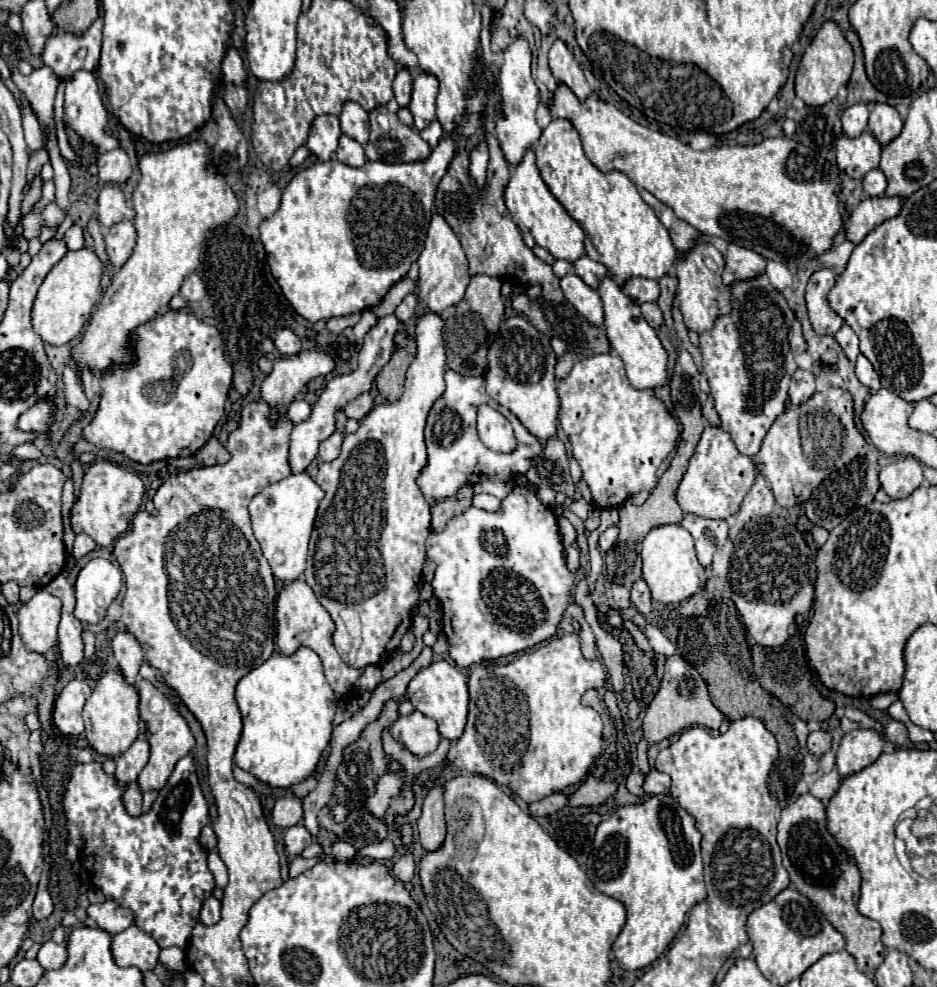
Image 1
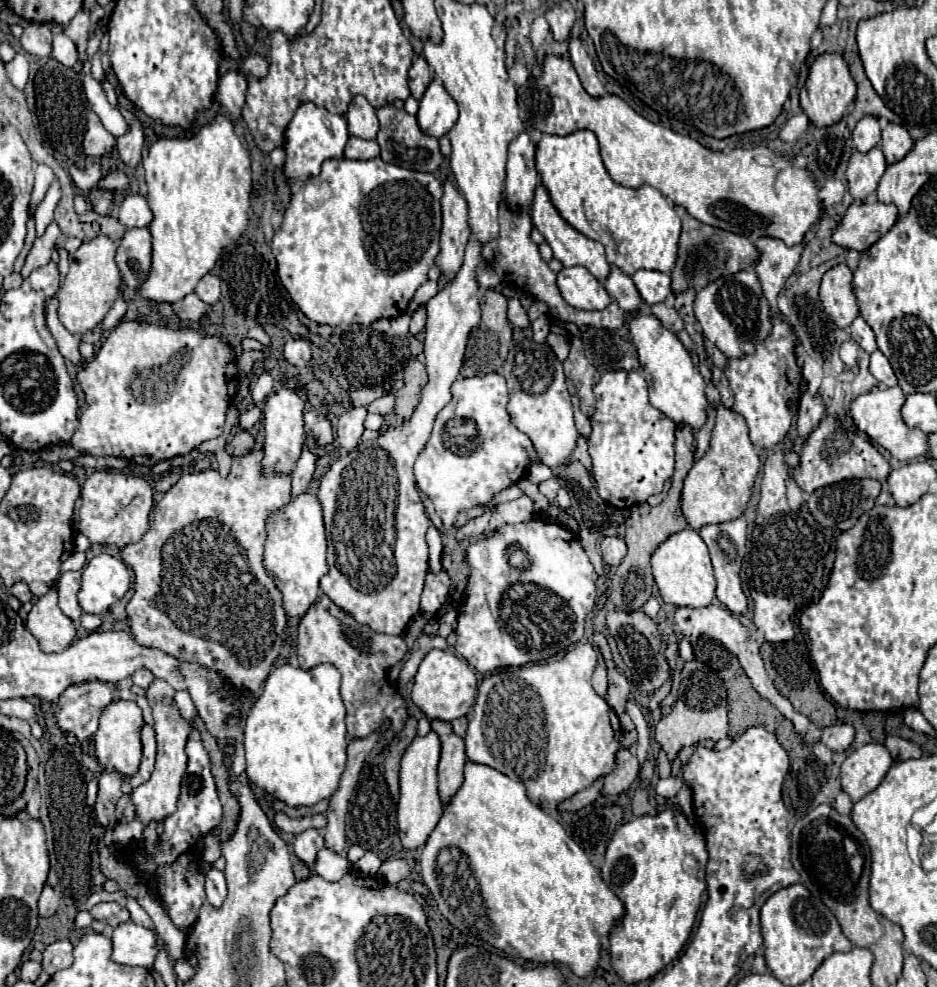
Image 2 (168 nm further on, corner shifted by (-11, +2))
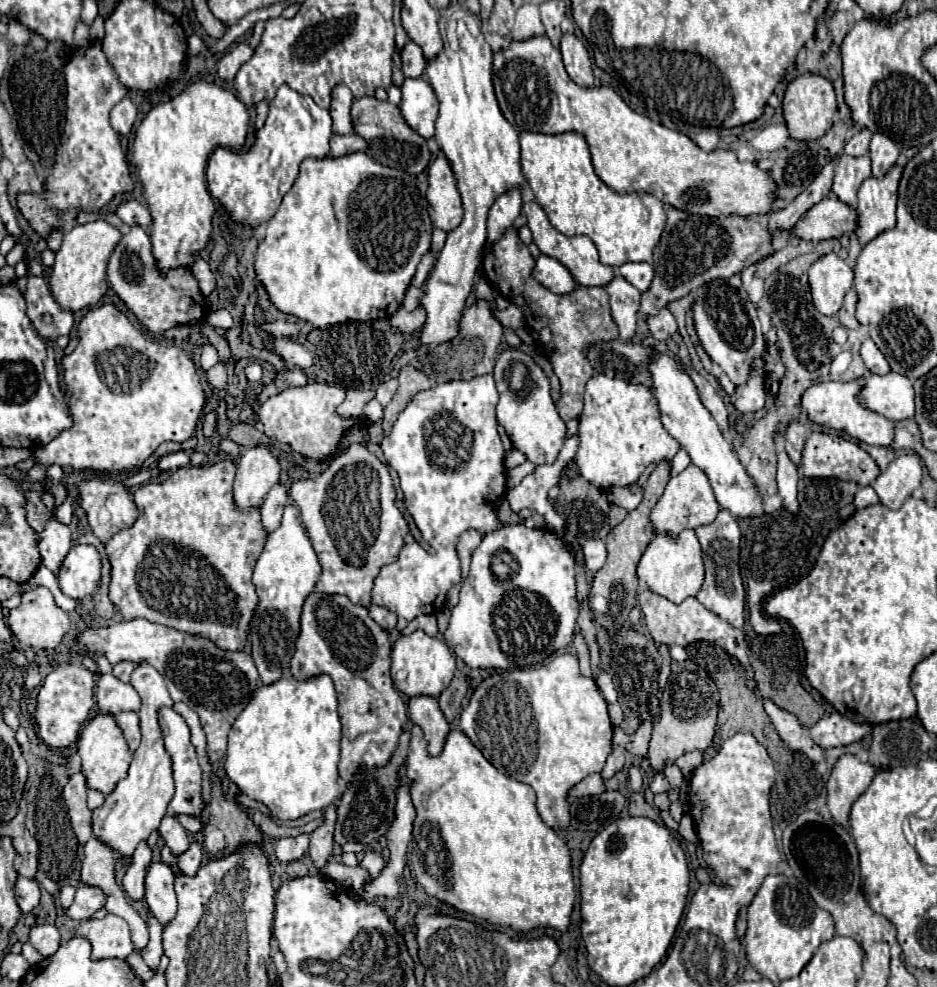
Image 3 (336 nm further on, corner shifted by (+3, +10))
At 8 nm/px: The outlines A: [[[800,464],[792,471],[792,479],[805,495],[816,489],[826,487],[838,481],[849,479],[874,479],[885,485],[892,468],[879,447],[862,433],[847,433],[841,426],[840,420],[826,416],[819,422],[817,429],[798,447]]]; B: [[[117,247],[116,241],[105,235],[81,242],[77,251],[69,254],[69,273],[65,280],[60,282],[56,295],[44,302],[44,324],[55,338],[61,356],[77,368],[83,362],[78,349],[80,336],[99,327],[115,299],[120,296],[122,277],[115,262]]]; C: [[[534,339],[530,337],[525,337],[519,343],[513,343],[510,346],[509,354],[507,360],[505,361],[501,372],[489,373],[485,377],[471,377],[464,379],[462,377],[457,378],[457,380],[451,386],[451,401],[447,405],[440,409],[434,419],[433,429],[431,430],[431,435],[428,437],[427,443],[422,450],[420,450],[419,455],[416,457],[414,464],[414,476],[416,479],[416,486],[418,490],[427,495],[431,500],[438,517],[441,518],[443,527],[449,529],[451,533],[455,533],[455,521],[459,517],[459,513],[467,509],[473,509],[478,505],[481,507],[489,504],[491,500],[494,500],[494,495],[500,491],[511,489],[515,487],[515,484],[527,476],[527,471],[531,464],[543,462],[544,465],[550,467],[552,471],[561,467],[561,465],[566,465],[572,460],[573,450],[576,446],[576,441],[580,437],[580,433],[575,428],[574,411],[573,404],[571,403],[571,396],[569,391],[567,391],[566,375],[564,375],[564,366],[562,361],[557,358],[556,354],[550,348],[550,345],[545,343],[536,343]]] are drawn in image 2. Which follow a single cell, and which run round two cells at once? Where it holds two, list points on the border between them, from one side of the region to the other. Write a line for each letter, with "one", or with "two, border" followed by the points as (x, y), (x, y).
A: one
B: two, border (56, 295), (57, 315), (60, 322), (71, 332), (79, 336)
C: two, border (501, 372), (508, 391), (506, 412), (510, 422), (526, 434), (534, 447), (539, 461)

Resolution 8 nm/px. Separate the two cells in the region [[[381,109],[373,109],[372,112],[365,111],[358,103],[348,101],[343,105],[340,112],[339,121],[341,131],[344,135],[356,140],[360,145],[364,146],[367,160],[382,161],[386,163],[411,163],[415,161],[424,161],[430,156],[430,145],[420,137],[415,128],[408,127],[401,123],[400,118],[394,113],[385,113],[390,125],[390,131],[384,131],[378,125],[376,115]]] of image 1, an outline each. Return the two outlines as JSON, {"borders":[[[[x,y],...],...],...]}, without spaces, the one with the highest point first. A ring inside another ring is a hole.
{"borders":[[[[348,101],[343,105],[339,116],[341,131],[344,135],[356,140],[365,146],[369,141],[369,112],[365,111],[358,103]]],[[[381,109],[369,112],[369,141],[364,146],[367,160],[386,163],[411,163],[424,161],[430,156],[430,145],[420,137],[415,128],[401,123],[394,113],[385,113],[390,125],[390,131],[384,131],[378,125],[376,115]]]]}

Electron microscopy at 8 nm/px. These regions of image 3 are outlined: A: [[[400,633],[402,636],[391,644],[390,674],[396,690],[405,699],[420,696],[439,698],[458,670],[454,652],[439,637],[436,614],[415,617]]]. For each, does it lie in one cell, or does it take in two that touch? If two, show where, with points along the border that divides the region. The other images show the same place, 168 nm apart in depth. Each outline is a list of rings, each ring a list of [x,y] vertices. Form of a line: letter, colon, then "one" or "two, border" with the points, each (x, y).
A: two, border (402, 636), (418, 629), (431, 636), (438, 636)

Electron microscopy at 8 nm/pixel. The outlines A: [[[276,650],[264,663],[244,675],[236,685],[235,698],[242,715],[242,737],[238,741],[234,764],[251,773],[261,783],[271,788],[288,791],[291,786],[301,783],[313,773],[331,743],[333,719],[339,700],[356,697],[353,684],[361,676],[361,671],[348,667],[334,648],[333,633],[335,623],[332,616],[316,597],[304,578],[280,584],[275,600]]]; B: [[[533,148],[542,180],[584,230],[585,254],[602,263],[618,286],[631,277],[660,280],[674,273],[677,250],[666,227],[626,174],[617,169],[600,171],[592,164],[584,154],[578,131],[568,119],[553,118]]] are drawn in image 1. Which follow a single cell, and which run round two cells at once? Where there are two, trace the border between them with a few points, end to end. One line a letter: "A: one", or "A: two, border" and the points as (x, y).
A: two, border (276, 649), (291, 654), (301, 645), (308, 646), (320, 659), (324, 678), (339, 699)
B: one

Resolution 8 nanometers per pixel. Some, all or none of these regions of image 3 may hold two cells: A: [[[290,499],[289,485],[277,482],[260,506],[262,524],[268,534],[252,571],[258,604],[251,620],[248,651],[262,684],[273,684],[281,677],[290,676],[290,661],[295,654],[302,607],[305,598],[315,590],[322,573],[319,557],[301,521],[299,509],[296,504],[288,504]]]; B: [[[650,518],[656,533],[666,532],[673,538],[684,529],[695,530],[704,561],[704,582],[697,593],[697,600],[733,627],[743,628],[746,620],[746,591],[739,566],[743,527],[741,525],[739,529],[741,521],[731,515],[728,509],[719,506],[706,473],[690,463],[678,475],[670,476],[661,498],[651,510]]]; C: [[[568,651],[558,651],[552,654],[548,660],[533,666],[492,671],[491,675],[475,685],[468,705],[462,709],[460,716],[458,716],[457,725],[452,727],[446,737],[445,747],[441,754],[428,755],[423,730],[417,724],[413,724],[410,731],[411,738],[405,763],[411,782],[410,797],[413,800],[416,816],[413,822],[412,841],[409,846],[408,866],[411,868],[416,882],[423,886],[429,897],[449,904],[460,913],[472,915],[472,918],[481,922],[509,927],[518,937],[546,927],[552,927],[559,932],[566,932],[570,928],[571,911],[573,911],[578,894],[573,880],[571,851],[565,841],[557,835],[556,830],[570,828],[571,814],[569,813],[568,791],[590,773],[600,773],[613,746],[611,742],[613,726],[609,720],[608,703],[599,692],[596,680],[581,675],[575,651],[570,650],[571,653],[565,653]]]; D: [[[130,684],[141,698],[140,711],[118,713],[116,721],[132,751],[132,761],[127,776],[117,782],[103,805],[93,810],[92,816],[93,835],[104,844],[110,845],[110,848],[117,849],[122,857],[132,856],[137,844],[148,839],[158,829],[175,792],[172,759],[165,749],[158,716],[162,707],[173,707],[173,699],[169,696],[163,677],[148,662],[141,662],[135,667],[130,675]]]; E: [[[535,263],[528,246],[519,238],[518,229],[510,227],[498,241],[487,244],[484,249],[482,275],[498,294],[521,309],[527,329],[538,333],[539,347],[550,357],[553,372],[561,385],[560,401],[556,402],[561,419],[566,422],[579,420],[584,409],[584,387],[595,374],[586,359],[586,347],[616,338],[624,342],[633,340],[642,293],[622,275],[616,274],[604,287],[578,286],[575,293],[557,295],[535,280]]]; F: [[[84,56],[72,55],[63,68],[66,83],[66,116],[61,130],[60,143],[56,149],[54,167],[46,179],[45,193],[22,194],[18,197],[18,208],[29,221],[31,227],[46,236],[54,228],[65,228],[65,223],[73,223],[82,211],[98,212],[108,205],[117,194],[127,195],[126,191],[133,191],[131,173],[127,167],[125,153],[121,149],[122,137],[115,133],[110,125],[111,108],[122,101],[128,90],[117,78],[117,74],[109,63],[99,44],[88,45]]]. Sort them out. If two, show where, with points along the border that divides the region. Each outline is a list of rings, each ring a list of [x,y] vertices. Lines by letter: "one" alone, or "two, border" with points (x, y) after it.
A: two, border (288, 504), (283, 508), (280, 522), (268, 534)
B: two, border (722, 508), (711, 522), (701, 524), (693, 529)
C: two, border (455, 726), (498, 770), (530, 786), (534, 793), (538, 815), (555, 830)
D: two, border (138, 712), (141, 738), (138, 747), (132, 752)
E: two, border (603, 288), (609, 296), (608, 302), (611, 318), (617, 325), (619, 337)
F: one

